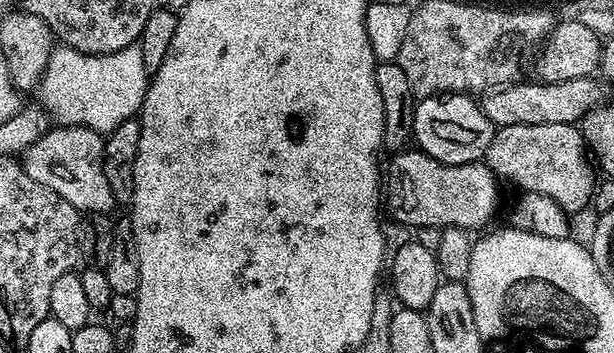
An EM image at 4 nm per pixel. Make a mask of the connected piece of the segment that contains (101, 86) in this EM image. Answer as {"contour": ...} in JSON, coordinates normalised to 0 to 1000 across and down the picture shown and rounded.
{"contour":[[[111,122],[94,125],[80,147],[80,184],[64,221],[65,238],[73,238],[73,286],[80,295],[78,329],[94,357],[134,354],[166,382],[184,377],[194,348],[215,343],[228,323],[244,227],[244,198],[236,193],[233,156],[221,125],[191,150],[130,150]]]}

